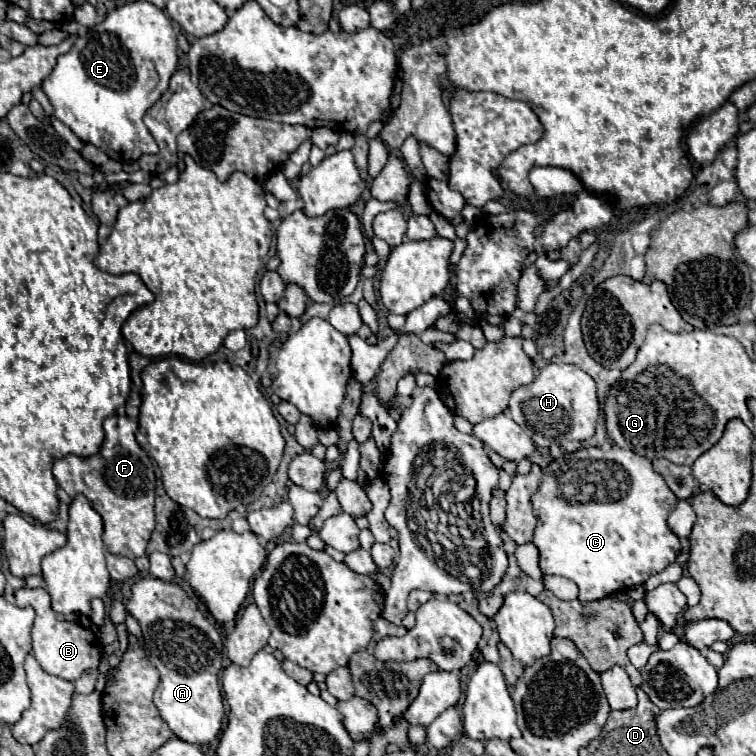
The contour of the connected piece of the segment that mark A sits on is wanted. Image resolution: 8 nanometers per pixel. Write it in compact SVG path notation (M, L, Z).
M142 577L132 585L132 595L126 603L128 615L132 615L142 629L142 643L150 663L160 673L160 685L154 693L154 705L162 719L174 731L176 737L188 743L210 743L218 737L224 721L224 703L218 685L218 671L222 667L222 637L216 627L204 617L194 599L176 583L168 583L156 577Z

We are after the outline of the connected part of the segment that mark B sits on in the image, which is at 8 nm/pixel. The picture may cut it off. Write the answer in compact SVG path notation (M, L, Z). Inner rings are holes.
M30 587L18 589L16 605L18 607L30 605L36 611L34 627L30 633L32 635L32 653L44 671L48 671L56 677L68 679L68 681L76 681L86 669L96 669L100 665L104 653L102 653L102 643L96 637L96 633L74 621L58 621L56 613L50 607L50 595L46 593L46 589L30 589Z

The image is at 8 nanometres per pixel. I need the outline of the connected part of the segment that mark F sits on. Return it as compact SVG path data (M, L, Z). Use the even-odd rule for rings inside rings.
M114 415L104 421L104 443L98 453L90 457L66 455L52 463L56 483L72 497L76 493L86 495L92 509L96 509L104 521L102 541L108 553L124 555L130 559L146 555L146 543L154 525L154 465L144 449L134 439L136 421L130 417Z

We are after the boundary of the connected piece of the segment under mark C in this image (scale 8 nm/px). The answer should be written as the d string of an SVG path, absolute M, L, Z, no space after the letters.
M610 445L606 451L590 447L588 459L570 455L570 461L552 461L544 471L542 485L534 493L532 503L538 519L534 545L540 551L540 569L544 575L560 575L574 581L580 589L580 601L598 601L612 593L642 585L650 575L660 573L674 563L680 553L680 541L666 523L678 499L666 481L652 471L650 459L644 459L634 451L624 451L616 445Z

